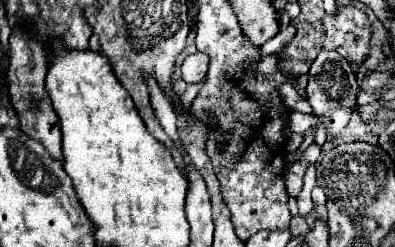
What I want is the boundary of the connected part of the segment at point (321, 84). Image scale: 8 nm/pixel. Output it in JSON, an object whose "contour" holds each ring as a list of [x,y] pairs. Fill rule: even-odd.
{"contour":[[[322,49],[308,71],[306,91],[308,91],[308,103],[314,109],[314,117],[320,119],[320,125],[316,125],[314,129],[326,127],[328,133],[334,133],[334,135],[340,133],[348,125],[348,119],[350,119],[352,109],[356,105],[356,95],[360,91],[350,63],[344,57],[340,57],[336,51]]]}

